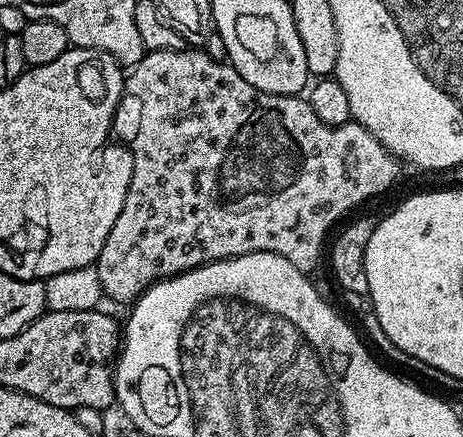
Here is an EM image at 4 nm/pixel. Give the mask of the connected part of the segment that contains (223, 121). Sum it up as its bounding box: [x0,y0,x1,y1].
[96,47,400,303]

